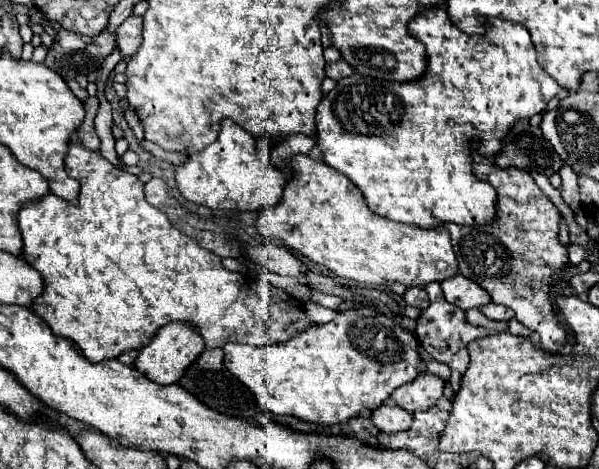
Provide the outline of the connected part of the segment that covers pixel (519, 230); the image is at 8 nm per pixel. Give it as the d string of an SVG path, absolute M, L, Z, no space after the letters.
M472 152L474 158L474 174L492 184L498 198L496 198L496 218L490 224L484 226L460 226L446 222L444 228L452 236L452 246L458 258L458 272L466 278L480 284L492 298L494 304L502 304L516 312L516 320L522 322L528 330L536 332L538 346L546 352L560 352L566 344L566 332L558 322L558 316L554 312L554 302L550 296L550 282L556 278L554 272L560 270L564 264L568 264L568 248L558 242L558 222L560 212L550 202L548 196L542 194L542 190L536 186L532 176L526 170L520 168L500 168L492 160L478 156Z

